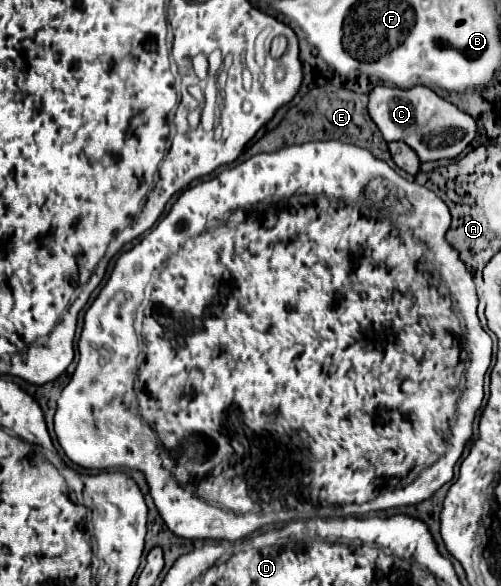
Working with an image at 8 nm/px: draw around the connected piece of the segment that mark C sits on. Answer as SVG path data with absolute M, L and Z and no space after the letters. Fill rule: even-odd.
M375 86L369 94L369 116L387 142L405 142L417 152L421 162L457 158L477 134L477 124L467 112L439 98L433 90L425 86L415 86L409 90Z

